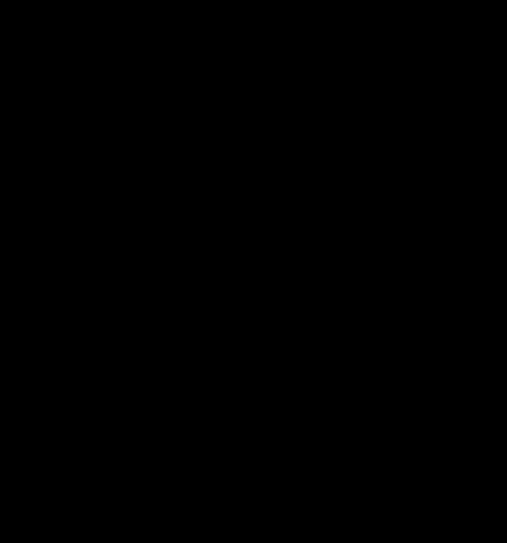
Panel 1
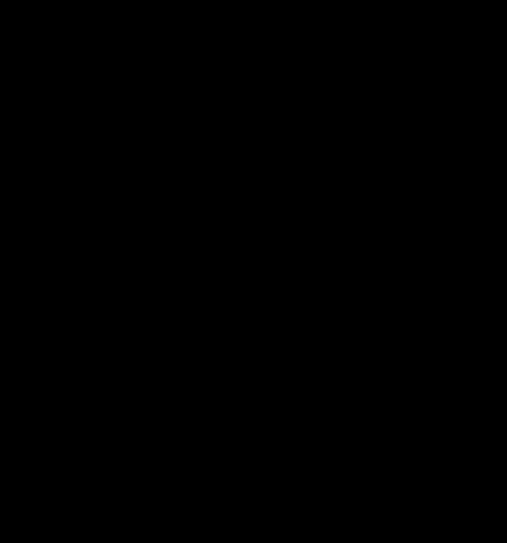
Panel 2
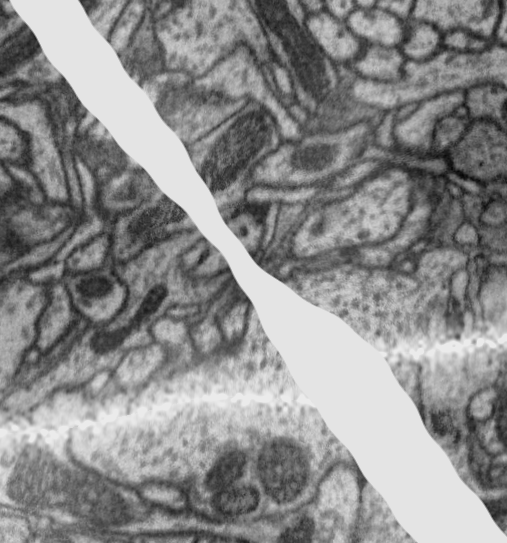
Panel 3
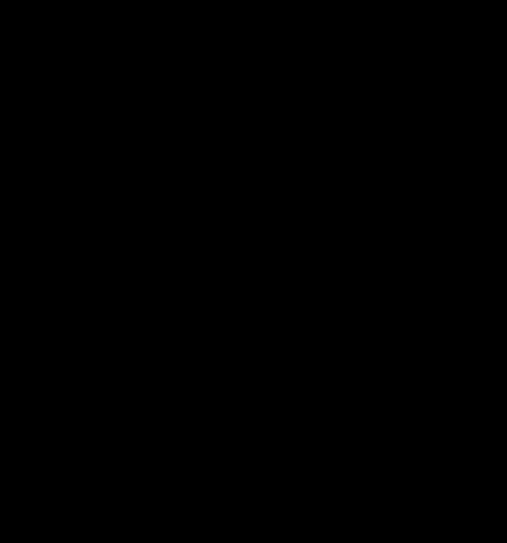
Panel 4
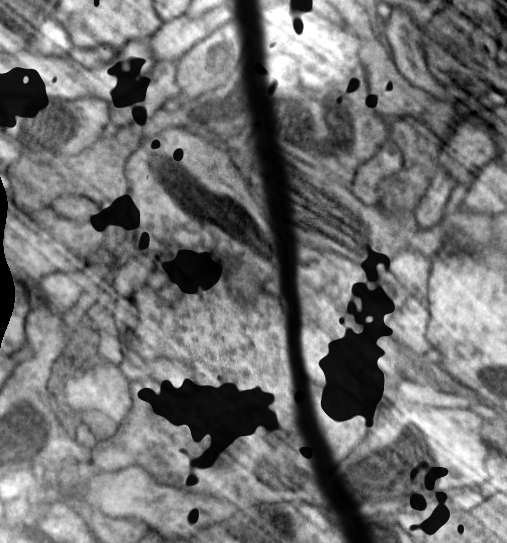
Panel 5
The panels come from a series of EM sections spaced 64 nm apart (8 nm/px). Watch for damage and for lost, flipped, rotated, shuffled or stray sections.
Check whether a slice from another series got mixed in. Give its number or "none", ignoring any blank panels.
none

